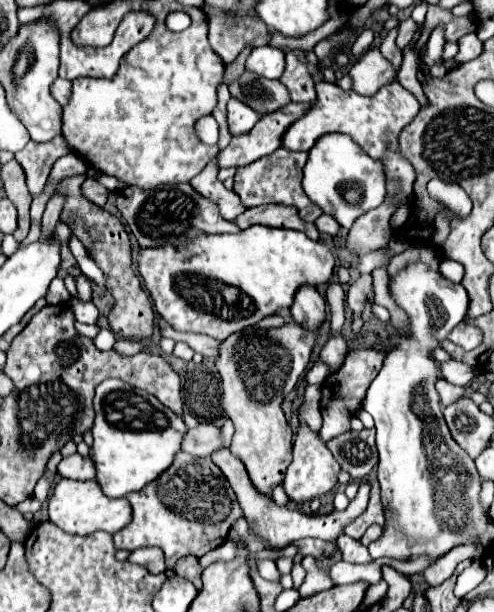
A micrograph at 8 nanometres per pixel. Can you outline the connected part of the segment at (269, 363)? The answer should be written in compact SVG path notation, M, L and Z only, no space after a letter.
M288 322L268 330L246 328L228 336L220 346L216 368L222 376L222 408L234 422L230 452L244 462L254 488L262 494L272 494L292 462L292 428L280 408L282 394L288 394L306 370L318 336L320 328L308 332L308 328Z

